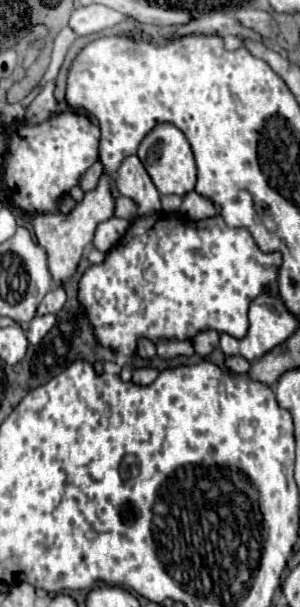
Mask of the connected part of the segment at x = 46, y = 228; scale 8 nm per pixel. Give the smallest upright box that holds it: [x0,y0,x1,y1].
[31,174,113,288]

